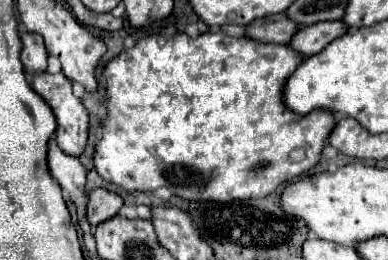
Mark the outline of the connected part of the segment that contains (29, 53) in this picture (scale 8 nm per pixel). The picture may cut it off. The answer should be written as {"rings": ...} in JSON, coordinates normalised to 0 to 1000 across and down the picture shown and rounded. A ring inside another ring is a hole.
{"rings":[[[49,123],[49,146],[59,162],[54,238],[59,238],[64,285],[80,292],[85,277],[111,277],[121,262],[121,192],[116,192],[111,146],[80,123]]]}

